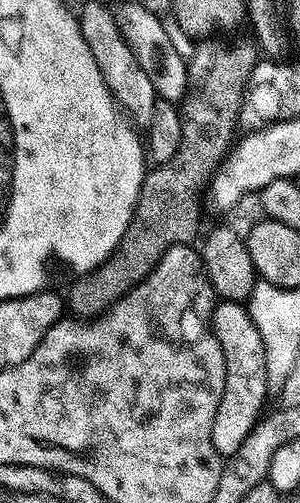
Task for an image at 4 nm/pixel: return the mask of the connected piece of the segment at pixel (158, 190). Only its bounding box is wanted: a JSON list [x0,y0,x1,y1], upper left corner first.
[68,38,260,318]

